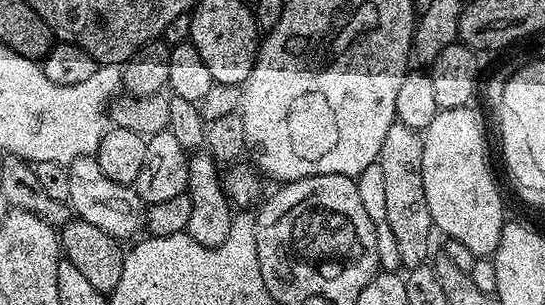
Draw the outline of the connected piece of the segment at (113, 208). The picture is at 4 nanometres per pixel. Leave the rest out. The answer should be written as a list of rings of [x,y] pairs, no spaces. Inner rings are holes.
[[[82,155],[79,159],[74,159],[65,168],[65,175],[68,179],[67,200],[70,210],[77,218],[83,219],[88,225],[96,225],[97,228],[110,234],[119,241],[133,240],[144,227],[144,204],[142,199],[134,192],[133,186],[125,183],[117,183],[104,177],[104,169],[100,169],[97,158],[94,155]]]

